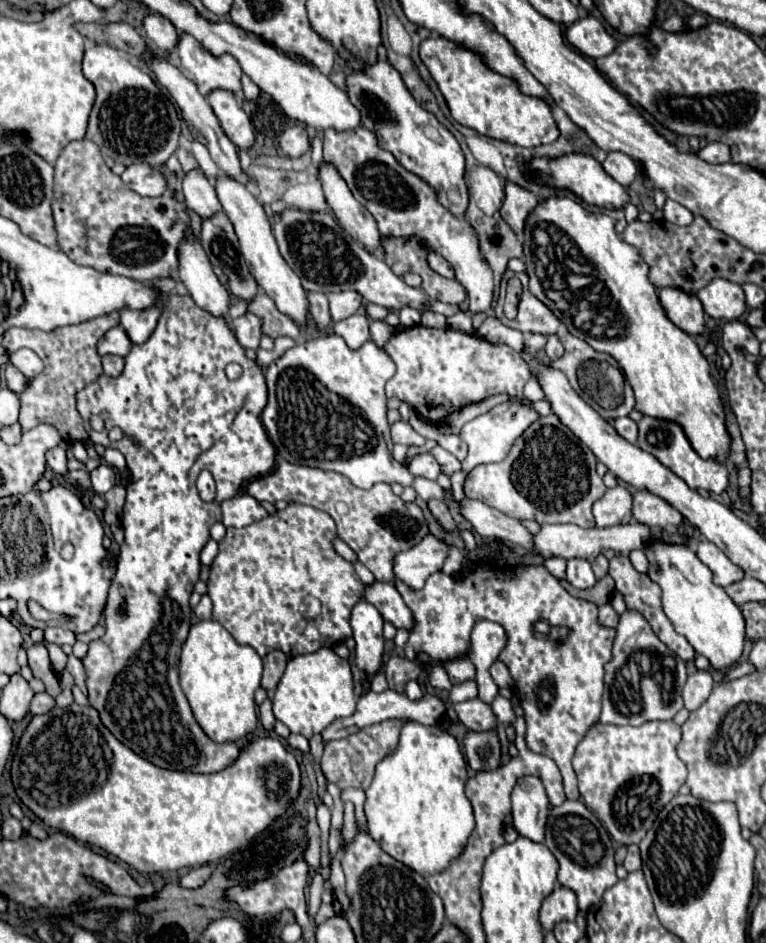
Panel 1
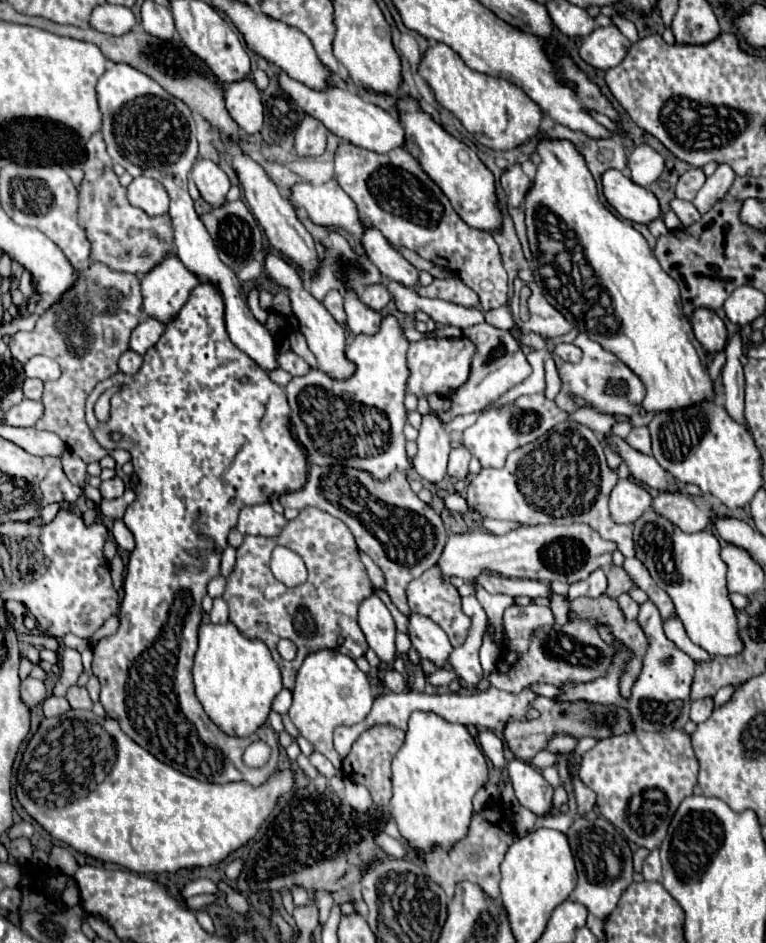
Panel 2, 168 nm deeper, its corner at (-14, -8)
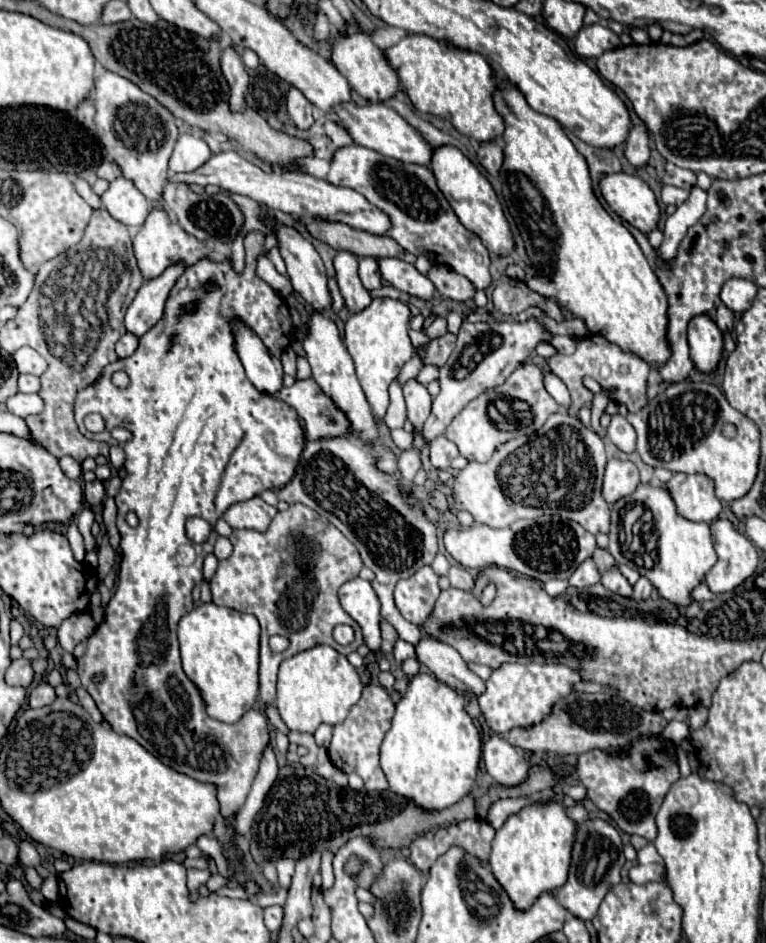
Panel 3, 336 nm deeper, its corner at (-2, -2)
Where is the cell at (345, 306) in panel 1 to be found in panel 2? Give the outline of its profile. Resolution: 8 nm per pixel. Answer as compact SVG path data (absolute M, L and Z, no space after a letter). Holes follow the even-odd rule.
M382 285L366 287L366 291L360 293L360 301L364 305L368 305L370 309L374 309L374 311L382 311L388 305L388 301L390 301L390 293Z

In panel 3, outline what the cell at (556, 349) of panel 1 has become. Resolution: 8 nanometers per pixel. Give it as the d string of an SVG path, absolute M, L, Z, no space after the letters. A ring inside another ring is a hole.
M556 335L550 343L556 347L558 353L574 353L574 349L576 349L576 341L566 335Z

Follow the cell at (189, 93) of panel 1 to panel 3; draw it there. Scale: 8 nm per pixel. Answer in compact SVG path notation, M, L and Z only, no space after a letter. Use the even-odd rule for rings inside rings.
M280 227L276 231L276 237L278 237L280 253L282 253L286 267L288 267L288 277L294 285L294 291L318 313L330 311L332 309L332 297L328 291L328 277L324 271L324 263L322 263L320 255L316 253L316 249L312 247L312 243L308 239L304 239L294 227Z

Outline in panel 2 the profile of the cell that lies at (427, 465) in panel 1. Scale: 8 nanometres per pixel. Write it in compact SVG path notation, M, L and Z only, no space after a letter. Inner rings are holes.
M434 415L422 417L420 435L416 439L418 455L412 459L416 473L422 479L446 479L446 465L450 453L450 437Z

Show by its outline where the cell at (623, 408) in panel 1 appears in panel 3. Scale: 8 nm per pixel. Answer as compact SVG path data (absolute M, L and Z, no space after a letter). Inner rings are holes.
M590 335L586 339L578 339L578 349L572 355L556 353L554 357L548 359L548 367L554 375L558 375L564 381L564 385L570 391L570 397L572 397L572 407L568 411L570 415L576 415L582 405L592 403L592 393L582 385L584 375L596 379L606 391L610 391L610 399L624 405L628 411L638 411L648 403L646 379L650 373L650 365L642 357L638 357L636 353L620 349L618 345L610 343L602 335Z

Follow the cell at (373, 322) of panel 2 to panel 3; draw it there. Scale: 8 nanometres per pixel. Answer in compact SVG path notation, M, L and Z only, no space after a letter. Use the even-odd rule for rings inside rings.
M338 251L334 259L336 279L338 287L342 291L342 297L346 301L346 307L352 311L362 311L366 305L370 305L372 297L364 289L360 277L358 277L358 259L350 251Z

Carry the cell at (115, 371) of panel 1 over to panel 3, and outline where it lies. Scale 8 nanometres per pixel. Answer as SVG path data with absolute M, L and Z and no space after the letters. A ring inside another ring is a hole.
M124 333L120 337L120 341L116 343L116 355L118 357L128 357L136 351L136 347L138 347L138 337L134 333Z

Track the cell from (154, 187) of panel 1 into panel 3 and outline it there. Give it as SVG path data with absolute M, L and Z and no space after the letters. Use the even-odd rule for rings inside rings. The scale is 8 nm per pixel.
M124 177L110 183L108 191L102 195L102 203L116 221L128 227L140 227L152 207L152 203L134 187L134 183L126 181Z

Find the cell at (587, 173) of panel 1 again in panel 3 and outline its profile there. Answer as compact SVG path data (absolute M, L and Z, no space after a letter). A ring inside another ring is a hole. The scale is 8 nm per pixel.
M612 173L610 177L602 177L600 189L610 209L644 235L658 227L658 201L652 189L638 175Z

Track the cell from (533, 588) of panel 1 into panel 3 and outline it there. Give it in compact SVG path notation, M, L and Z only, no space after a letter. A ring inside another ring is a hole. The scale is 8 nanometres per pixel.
M430 565L422 567L418 573L414 573L414 577L398 581L394 589L394 601L398 611L414 625L426 621L430 609L434 609L434 601L438 599L438 595L438 575L432 571Z

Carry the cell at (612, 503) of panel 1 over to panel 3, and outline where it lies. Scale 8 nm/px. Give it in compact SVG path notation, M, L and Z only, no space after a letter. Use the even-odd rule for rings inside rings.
M616 457L608 459L602 495L610 505L618 501L618 497L626 497L626 493L634 493L638 483L640 483L638 467L632 461L622 461Z

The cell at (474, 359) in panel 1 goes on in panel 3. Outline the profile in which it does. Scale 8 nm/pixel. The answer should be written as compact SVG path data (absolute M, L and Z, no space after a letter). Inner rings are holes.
M446 333L446 335L434 339L426 349L420 351L424 363L426 363L426 365L434 363L434 365L442 367L442 365L446 363L446 359L450 357L454 345L456 345L456 335L452 335L452 333Z

